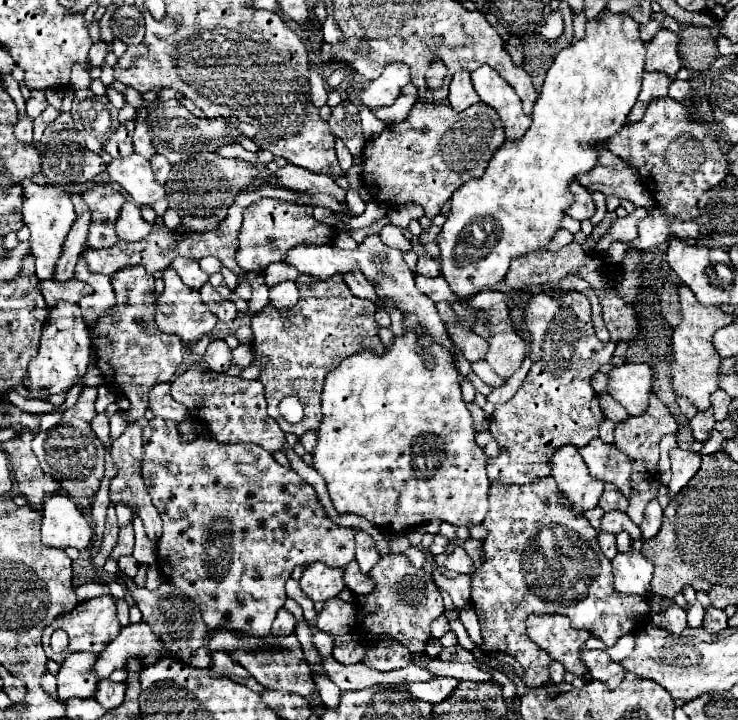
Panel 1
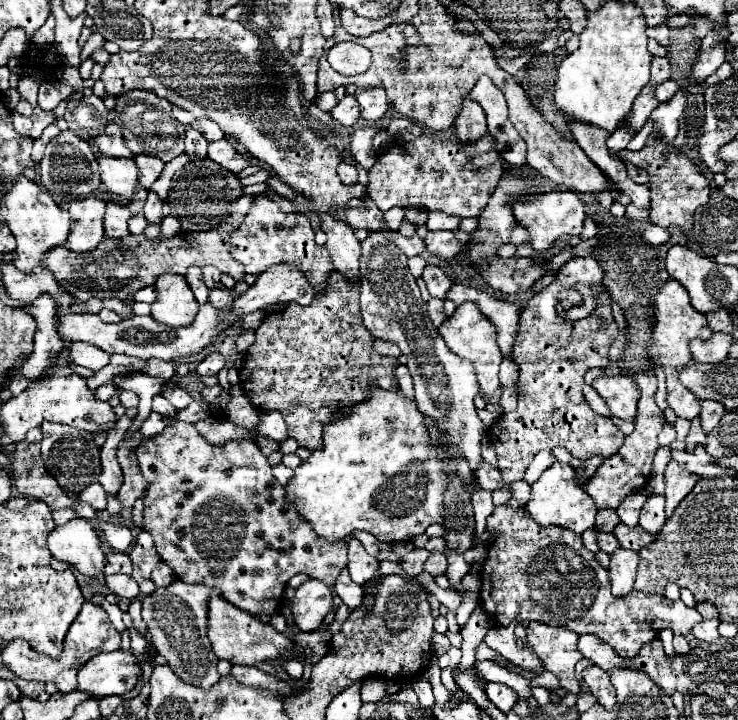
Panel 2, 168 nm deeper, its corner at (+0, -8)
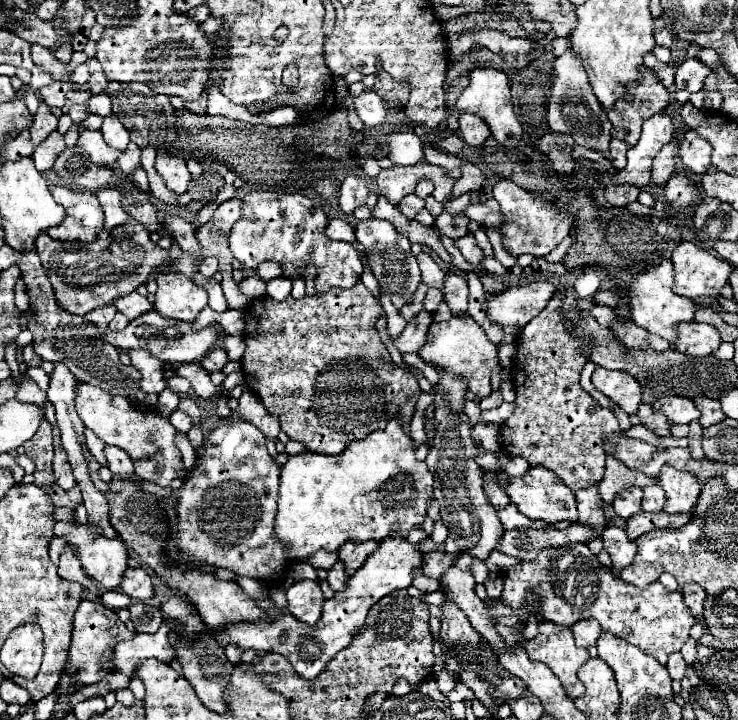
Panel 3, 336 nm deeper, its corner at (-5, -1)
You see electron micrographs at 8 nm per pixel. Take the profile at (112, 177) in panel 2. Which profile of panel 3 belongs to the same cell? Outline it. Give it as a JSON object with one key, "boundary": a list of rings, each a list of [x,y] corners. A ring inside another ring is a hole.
{"boundary":[[[83,123],[77,125],[77,131],[79,131],[79,139],[77,139],[77,141],[79,141],[81,149],[89,155],[89,159],[91,159],[95,165],[109,165],[109,167],[115,165],[115,161],[117,161],[117,157],[121,155],[121,151],[109,147],[109,145],[103,141],[103,137],[101,137],[99,131],[85,129]]]}

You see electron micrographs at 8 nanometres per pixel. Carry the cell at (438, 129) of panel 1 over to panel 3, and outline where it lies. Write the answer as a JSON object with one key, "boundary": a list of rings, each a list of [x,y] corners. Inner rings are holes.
{"boundary":[[[419,163],[413,167],[399,167],[397,165],[393,169],[381,171],[375,183],[379,187],[379,195],[383,195],[389,203],[397,205],[405,195],[415,191],[417,181],[421,181],[421,179],[431,179],[435,183],[433,197],[437,201],[451,197],[453,179],[449,179],[445,175],[445,169],[429,165],[429,163]]]}

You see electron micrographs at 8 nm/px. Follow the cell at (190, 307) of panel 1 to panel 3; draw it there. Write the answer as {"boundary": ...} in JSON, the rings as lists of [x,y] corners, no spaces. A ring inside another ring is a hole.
{"boundary":[[[161,273],[157,285],[155,311],[167,319],[193,321],[197,313],[207,307],[207,291],[183,273]]]}

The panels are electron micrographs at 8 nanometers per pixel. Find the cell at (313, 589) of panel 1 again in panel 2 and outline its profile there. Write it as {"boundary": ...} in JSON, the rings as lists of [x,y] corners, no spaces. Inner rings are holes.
{"boundary":[[[306,580],[296,590],[290,608],[298,628],[302,632],[314,632],[332,608],[332,588],[318,580]]]}

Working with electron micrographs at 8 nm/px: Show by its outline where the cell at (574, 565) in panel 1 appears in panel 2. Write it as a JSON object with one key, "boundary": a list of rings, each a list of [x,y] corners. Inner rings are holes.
{"boundary":[[[496,506],[490,518],[486,518],[486,528],[494,534],[494,540],[488,546],[488,558],[482,564],[480,602],[498,626],[506,626],[518,616],[520,620],[536,620],[550,626],[562,626],[576,634],[594,634],[610,644],[618,652],[618,656],[632,658],[638,654],[642,644],[658,638],[658,632],[664,626],[672,626],[673,634],[684,636],[700,622],[700,612],[696,610],[696,606],[688,608],[680,599],[670,601],[664,596],[642,592],[632,592],[624,598],[616,598],[610,592],[608,570],[602,568],[596,556],[584,546],[582,536],[558,526],[540,526],[534,518],[530,518],[526,506]]]}

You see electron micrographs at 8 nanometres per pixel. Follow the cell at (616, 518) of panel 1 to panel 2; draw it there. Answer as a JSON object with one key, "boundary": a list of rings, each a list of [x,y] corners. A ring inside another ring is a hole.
{"boundary":[[[618,524],[614,528],[614,536],[618,538],[618,542],[620,542],[622,548],[634,550],[634,552],[638,552],[646,544],[652,544],[654,542],[654,536],[648,534],[648,532],[644,532],[640,526],[636,526],[636,528],[630,530],[626,524]]]}

